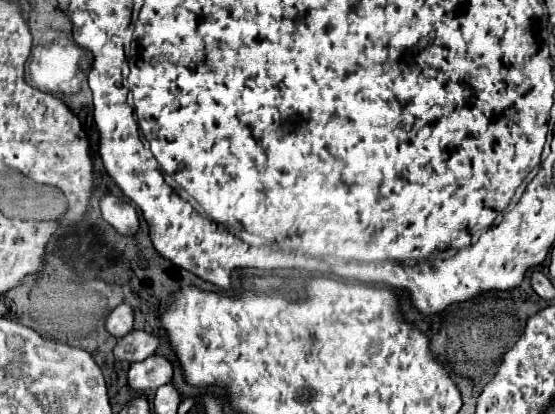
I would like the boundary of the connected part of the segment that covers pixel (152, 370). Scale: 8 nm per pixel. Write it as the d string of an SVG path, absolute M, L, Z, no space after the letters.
M150 356L144 362L134 362L128 370L128 386L136 394L158 390L172 382L172 364L164 356Z

